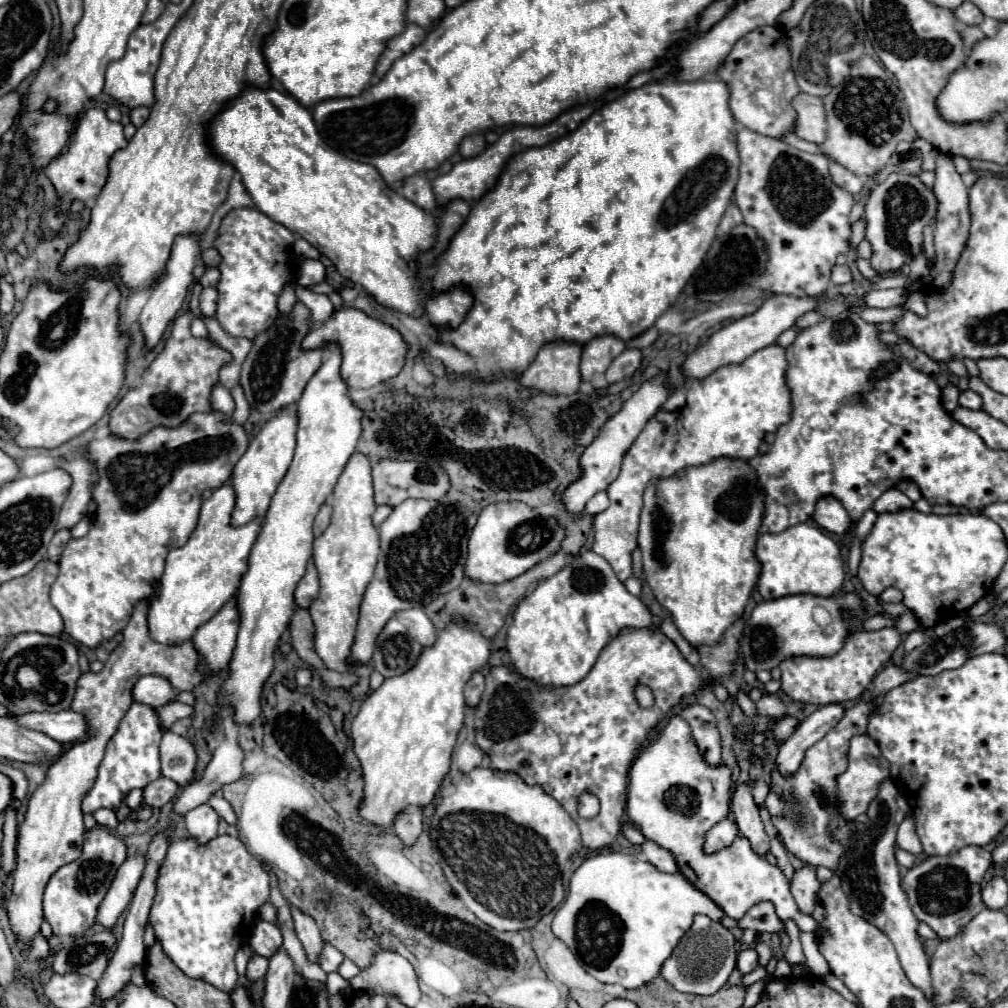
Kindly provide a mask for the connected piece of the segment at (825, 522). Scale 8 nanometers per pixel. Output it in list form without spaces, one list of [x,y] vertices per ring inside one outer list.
[[[823,497],[817,501],[813,521],[829,533],[843,535],[851,527],[851,519],[843,505],[835,497]]]

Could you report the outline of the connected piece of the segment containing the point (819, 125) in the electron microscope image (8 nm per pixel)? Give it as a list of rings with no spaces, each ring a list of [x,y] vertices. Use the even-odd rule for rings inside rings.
[[[799,93],[791,103],[797,113],[793,133],[799,139],[805,139],[811,143],[821,143],[825,139],[825,127],[827,127],[821,97]]]

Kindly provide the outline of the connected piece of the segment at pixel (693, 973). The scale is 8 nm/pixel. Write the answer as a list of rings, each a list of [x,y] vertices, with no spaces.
[[[695,915],[691,929],[673,949],[673,955],[663,963],[661,977],[671,983],[677,991],[713,995],[725,985],[727,977],[735,969],[735,937],[721,923],[711,921],[707,915]]]

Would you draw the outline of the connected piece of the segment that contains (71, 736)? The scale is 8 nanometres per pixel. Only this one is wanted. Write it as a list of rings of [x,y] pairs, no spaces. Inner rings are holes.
[[[71,709],[57,713],[49,713],[49,711],[27,713],[15,719],[29,729],[43,731],[45,735],[49,735],[59,743],[79,743],[79,739],[87,735],[87,719],[83,719],[83,715]]]

